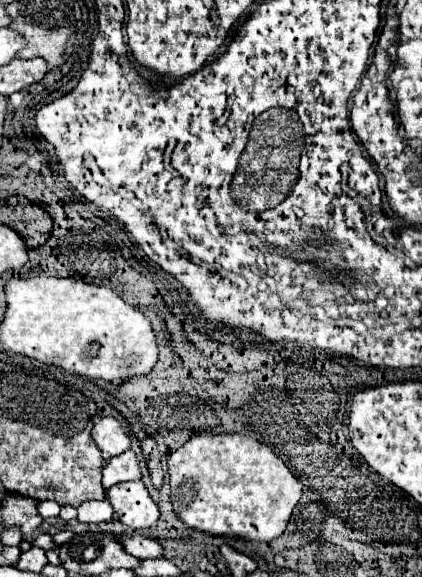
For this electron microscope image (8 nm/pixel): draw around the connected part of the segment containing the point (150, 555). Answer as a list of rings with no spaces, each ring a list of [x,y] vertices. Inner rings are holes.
[[[121,535],[121,543],[125,543],[125,551],[131,551],[139,559],[157,559],[163,557],[163,549],[155,539],[147,539],[143,535]]]

